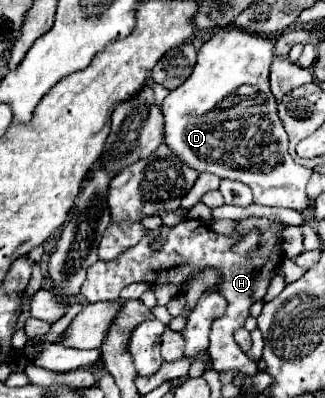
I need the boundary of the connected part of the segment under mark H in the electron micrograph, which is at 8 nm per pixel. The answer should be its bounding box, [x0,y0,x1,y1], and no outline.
[81,218,285,374]

